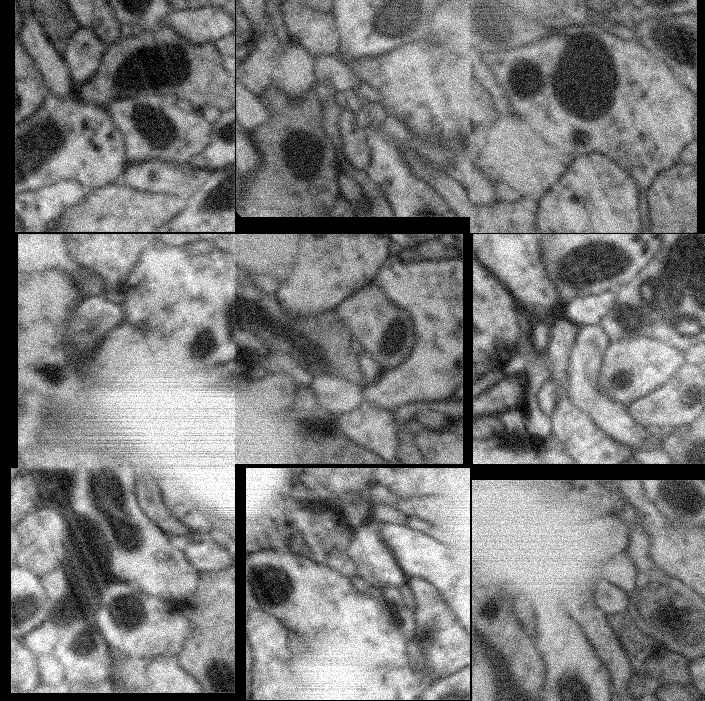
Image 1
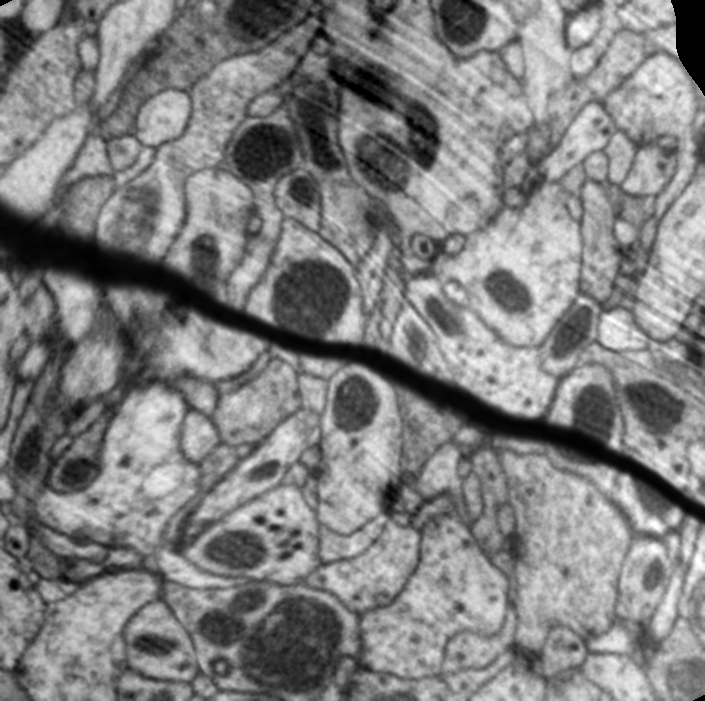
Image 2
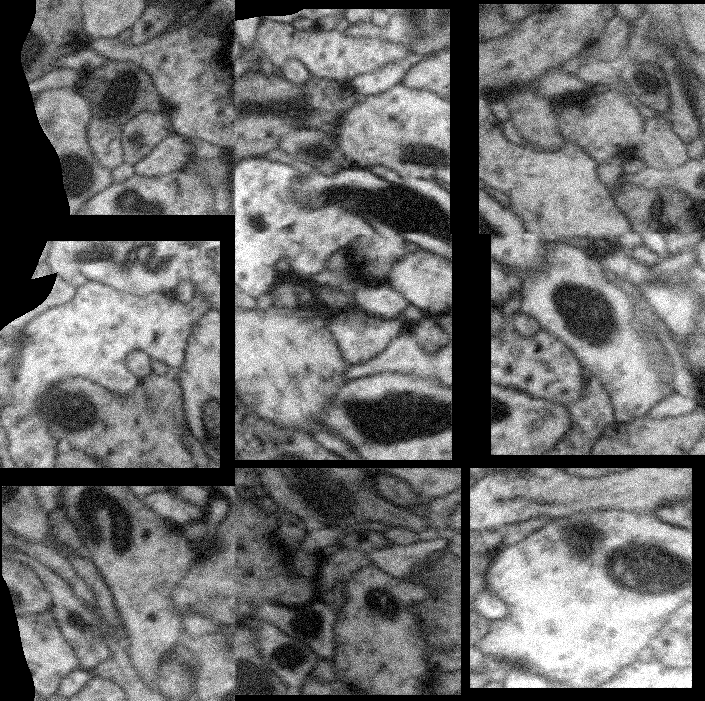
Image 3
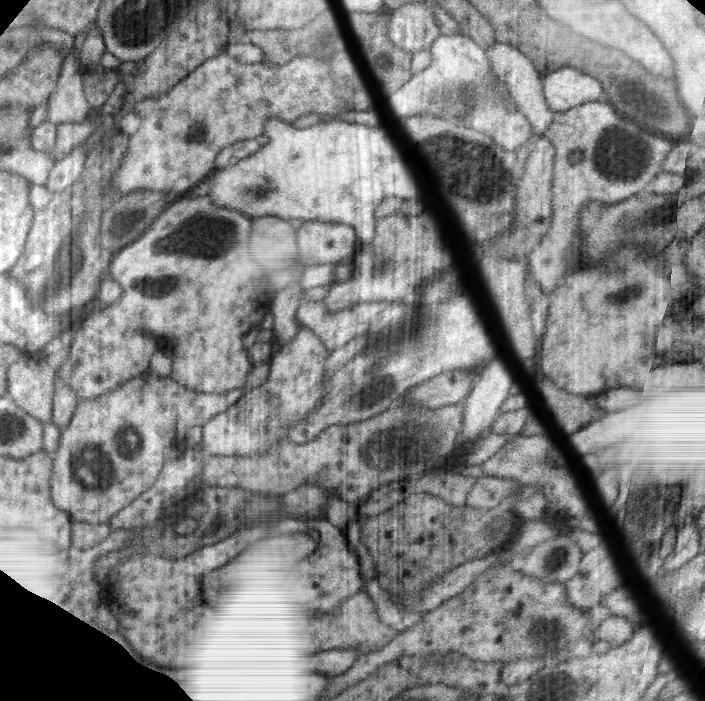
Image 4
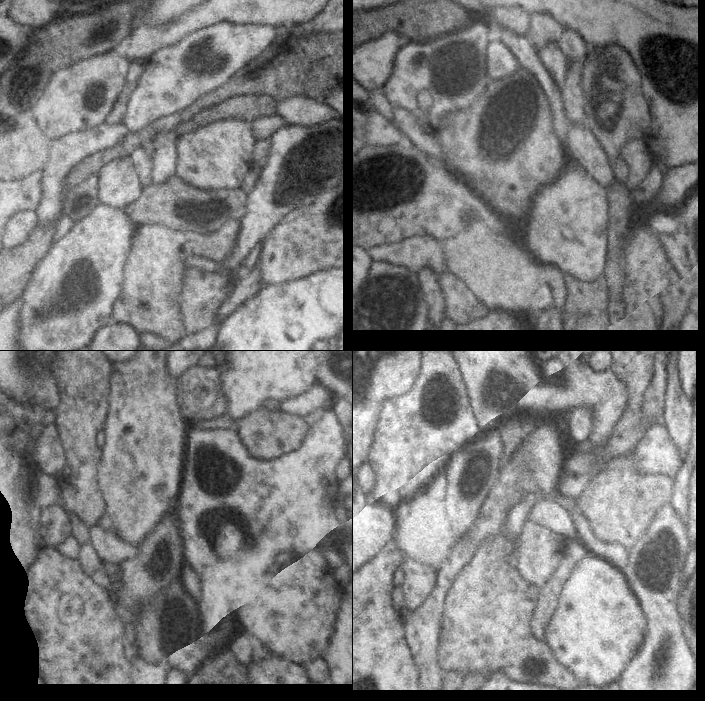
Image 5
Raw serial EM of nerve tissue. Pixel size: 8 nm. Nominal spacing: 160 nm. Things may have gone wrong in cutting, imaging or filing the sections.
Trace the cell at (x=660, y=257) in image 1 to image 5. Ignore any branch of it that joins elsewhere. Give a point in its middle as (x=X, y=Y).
(x=365, y=668)

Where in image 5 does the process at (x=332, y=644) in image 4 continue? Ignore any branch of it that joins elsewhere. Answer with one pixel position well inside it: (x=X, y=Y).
(x=485, y=630)

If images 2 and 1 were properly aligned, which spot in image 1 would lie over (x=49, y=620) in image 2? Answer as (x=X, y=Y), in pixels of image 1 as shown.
(x=563, y=430)

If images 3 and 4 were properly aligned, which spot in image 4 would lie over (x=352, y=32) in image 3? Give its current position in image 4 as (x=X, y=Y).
(x=91, y=80)

